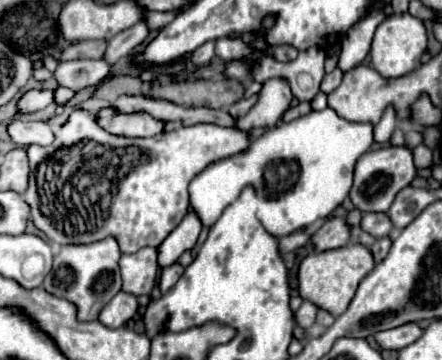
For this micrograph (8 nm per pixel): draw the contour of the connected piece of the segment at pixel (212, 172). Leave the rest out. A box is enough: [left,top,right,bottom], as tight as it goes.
[188,107,374,237]

